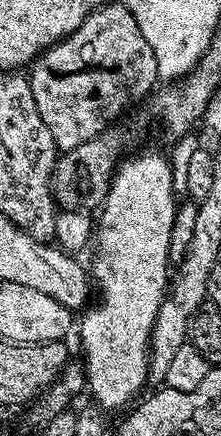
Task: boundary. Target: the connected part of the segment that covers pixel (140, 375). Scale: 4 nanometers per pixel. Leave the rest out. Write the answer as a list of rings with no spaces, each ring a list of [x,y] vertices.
[[[139,154],[136,158],[131,157],[124,157],[120,161],[115,177],[111,179],[111,187],[101,206],[103,215],[100,218],[98,216],[97,229],[93,234],[95,263],[89,266],[89,274],[97,287],[99,303],[95,307],[92,305],[82,315],[83,323],[80,326],[78,323],[77,326],[77,334],[79,330],[79,338],[83,341],[81,362],[85,367],[86,389],[89,392],[91,390],[92,396],[104,406],[104,411],[119,410],[127,405],[130,407],[140,397],[139,389],[148,385],[151,333],[157,320],[157,312],[169,289],[169,236],[173,232],[177,205],[177,174],[171,171],[171,166],[163,154]]]

